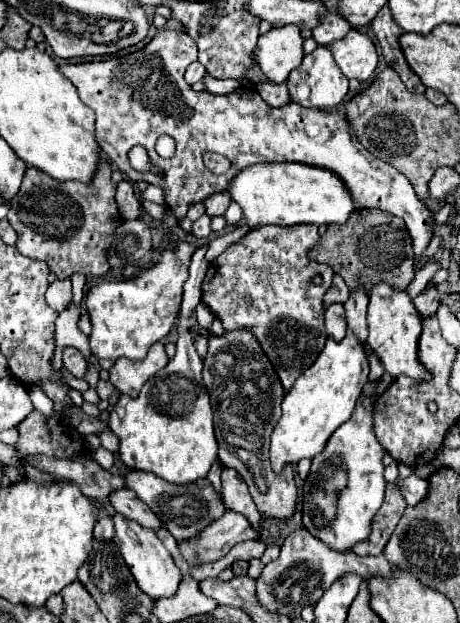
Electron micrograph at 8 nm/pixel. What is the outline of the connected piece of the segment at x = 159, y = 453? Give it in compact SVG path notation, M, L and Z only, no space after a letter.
M206 243L198 247L190 263L190 277L184 285L184 299L178 319L180 339L176 343L176 355L168 361L168 365L162 371L158 371L152 379L146 381L136 399L120 395L118 403L110 411L108 421L112 433L120 439L120 459L124 461L124 465L128 465L130 469L150 471L166 479L168 483L178 485L204 479L210 471L210 465L218 459L218 443L214 437L210 397L202 385L202 359L198 357L192 345L190 333L190 319L200 303L200 287L208 269L208 261L204 259L206 249Z

